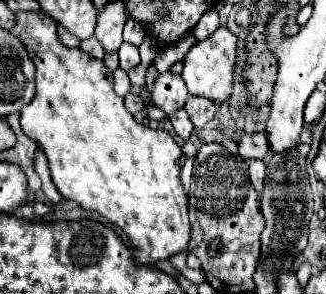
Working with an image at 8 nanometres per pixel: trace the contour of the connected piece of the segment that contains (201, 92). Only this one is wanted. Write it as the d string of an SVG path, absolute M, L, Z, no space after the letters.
M218 28L210 38L196 42L184 56L182 78L188 86L188 92L192 96L204 96L216 102L226 100L232 92L232 66L236 60L234 50L236 50L236 36L226 28Z

